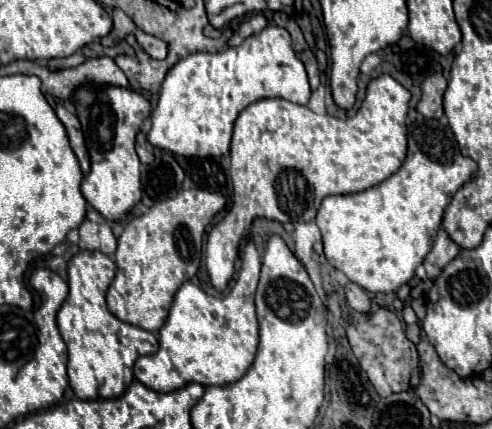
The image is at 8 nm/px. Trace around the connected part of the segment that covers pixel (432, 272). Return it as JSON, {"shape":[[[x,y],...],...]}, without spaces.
{"shape":[[[441,229],[441,231],[437,233],[437,239],[435,239],[433,249],[429,251],[429,255],[425,257],[425,263],[423,263],[423,267],[425,267],[425,271],[427,271],[427,277],[429,277],[429,279],[435,279],[435,277],[441,273],[441,269],[443,269],[453,257],[457,257],[459,251],[461,251],[461,247],[459,247],[457,243],[453,243],[453,241],[449,239],[449,235]]]}

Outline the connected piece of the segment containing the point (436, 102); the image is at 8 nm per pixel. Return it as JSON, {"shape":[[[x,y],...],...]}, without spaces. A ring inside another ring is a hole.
{"shape":[[[433,73],[429,75],[421,89],[423,89],[423,97],[417,105],[417,111],[429,119],[439,119],[443,117],[443,93],[445,93],[447,81],[441,73]]]}

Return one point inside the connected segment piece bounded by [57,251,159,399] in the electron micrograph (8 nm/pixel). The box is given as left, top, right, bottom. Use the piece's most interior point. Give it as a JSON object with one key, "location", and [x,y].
{"location":[102,349]}

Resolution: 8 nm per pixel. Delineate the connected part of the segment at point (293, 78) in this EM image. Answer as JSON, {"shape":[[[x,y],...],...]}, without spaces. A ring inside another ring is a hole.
{"shape":[[[277,25],[247,37],[241,45],[219,53],[191,53],[179,59],[161,83],[159,103],[151,113],[149,143],[183,157],[229,155],[229,141],[237,113],[261,97],[285,97],[307,105],[309,79],[291,47],[291,35]]]}

